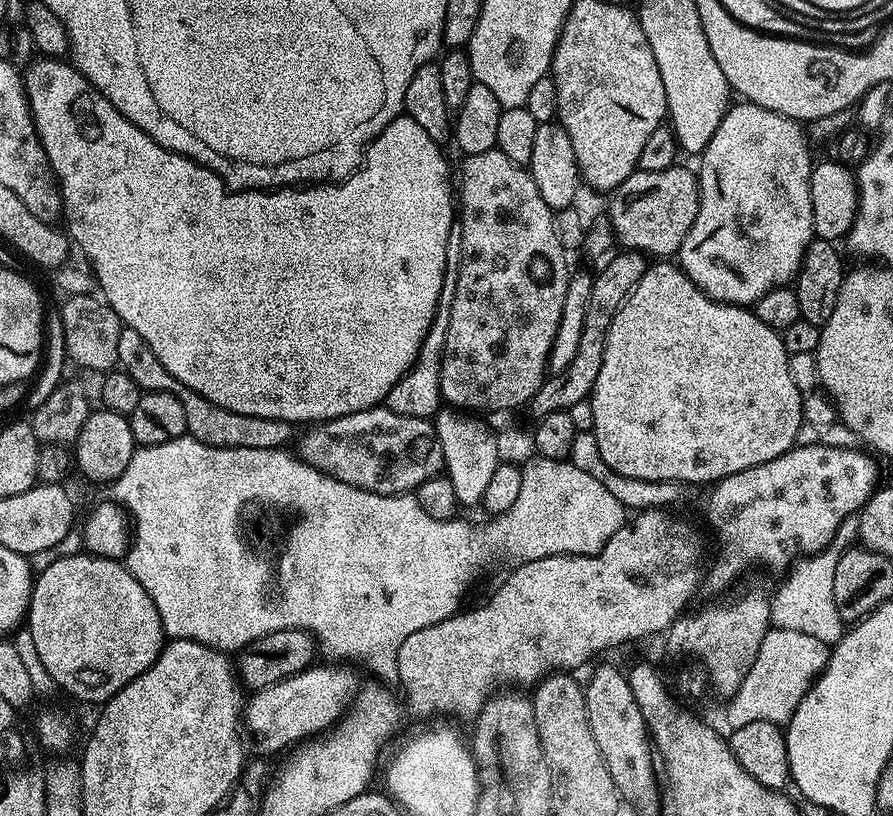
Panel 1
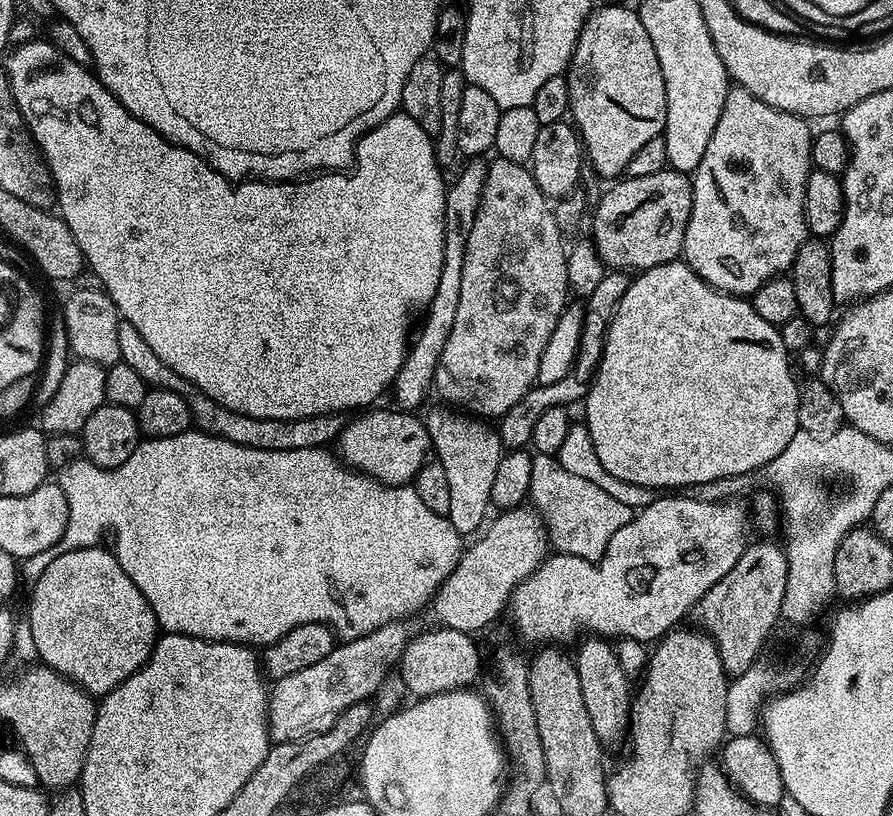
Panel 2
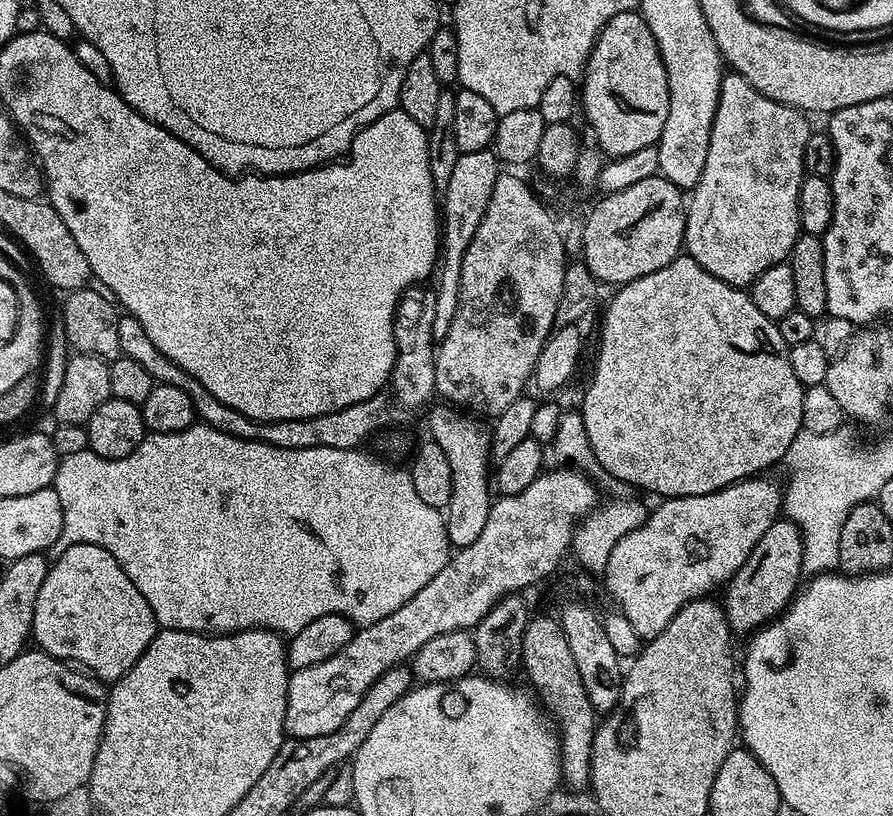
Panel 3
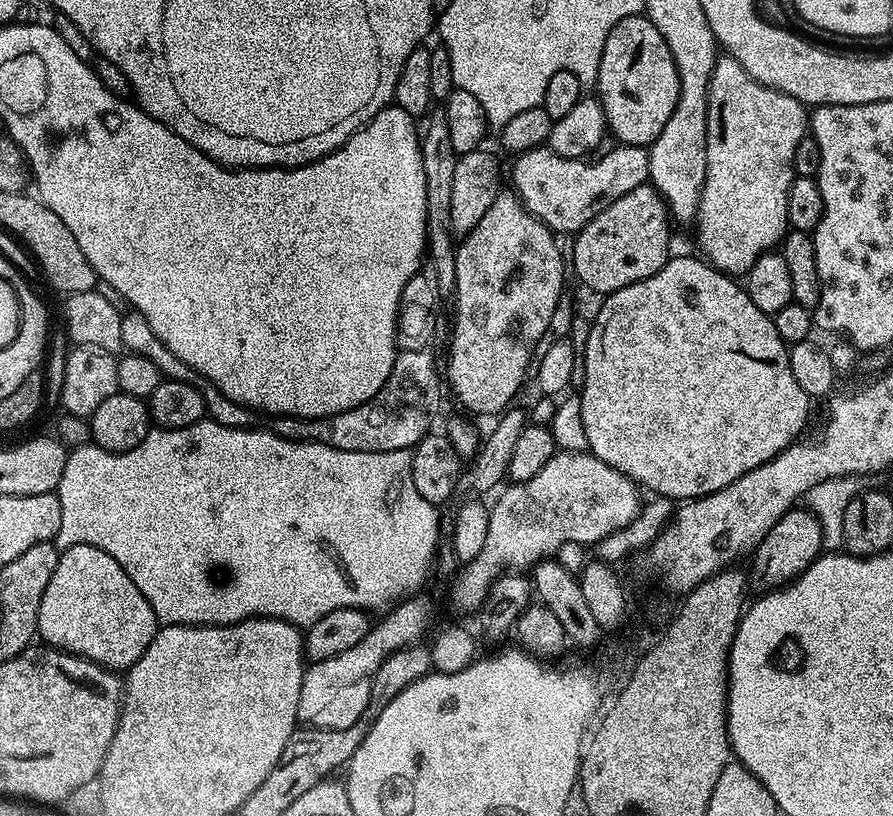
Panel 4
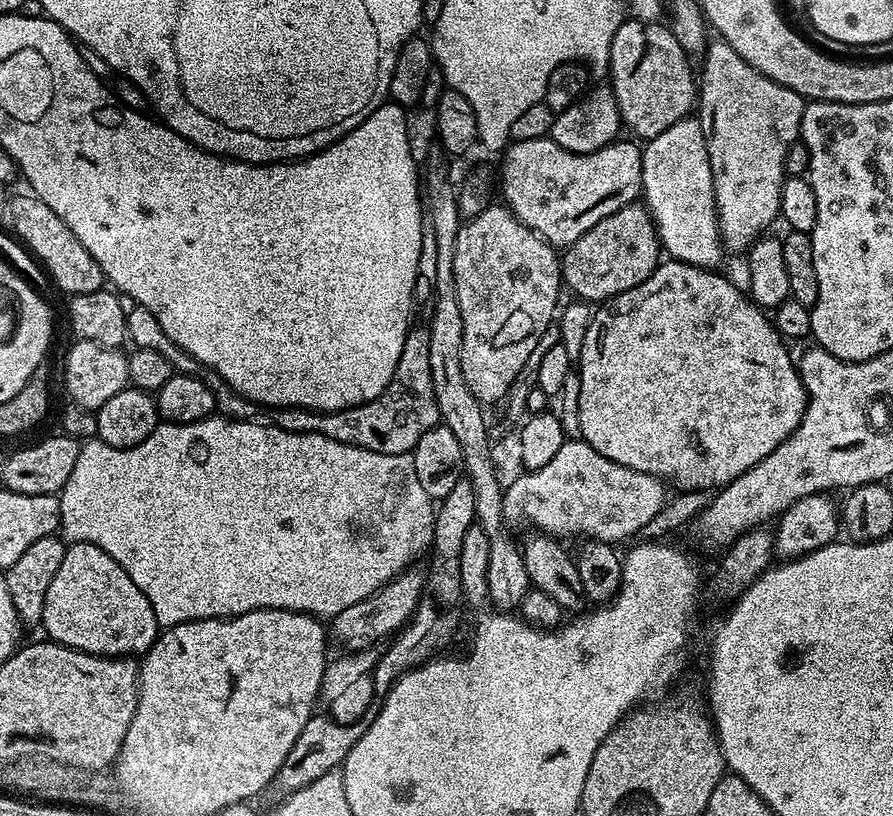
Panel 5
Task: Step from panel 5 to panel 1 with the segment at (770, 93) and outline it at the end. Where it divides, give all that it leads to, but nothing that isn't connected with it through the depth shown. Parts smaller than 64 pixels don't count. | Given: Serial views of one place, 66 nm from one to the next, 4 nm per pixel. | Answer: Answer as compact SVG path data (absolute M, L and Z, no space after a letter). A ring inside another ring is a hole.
M736 103L725 112L714 138L699 157L700 209L682 242L678 264L712 300L752 306L771 288L783 288L795 281L806 246L814 238L808 185L814 159L808 153L809 137L797 121L757 104Z

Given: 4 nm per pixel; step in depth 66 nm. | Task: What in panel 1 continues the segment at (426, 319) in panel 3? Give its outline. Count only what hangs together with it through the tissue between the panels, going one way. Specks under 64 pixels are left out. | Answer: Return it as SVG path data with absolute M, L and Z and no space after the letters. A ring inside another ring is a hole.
M124 326L121 327L118 334L118 365L134 382L138 382L141 390L146 392L169 392L182 402L182 410L186 410L186 426L188 427L187 435L193 436L198 442L206 446L215 448L253 448L254 450L270 450L271 448L284 448L292 440L291 420L271 420L261 416L247 416L238 414L234 410L226 410L222 406L214 406L210 398L202 398L194 390L190 390L158 358L154 355L154 350L142 342L142 334L138 330Z

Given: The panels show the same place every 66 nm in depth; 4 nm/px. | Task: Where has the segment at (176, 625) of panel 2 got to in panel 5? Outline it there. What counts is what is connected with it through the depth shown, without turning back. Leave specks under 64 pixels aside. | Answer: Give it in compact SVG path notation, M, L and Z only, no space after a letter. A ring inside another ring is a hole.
M209 418L189 424L161 422L141 444L133 448L112 448L98 438L85 439L80 445L78 462L74 462L74 470L70 473L66 486L58 494L60 502L59 531L62 533L63 539L73 544L93 544L106 550L106 554L110 554L110 558L114 558L114 562L118 562L118 566L122 566L122 570L126 570L126 574L130 574L130 582L134 582L134 586L138 586L138 590L142 590L142 594L146 594L146 598L150 602L150 610L154 610L154 618L161 629L172 628L175 624L185 624L191 620L219 620L229 616L241 616L247 612L253 612L256 608L281 608L291 612L306 612L317 618L331 618L337 616L342 610L346 610L346 606L354 606L354 602L362 602L362 598L374 594L383 584L389 584L399 572L404 571L415 561L412 560L415 556L420 556L423 552L425 555L429 551L432 542L434 501L431 496L426 494L426 490L422 490L422 482L418 482L418 474L414 474L414 462L409 453L378 454L374 450L334 442L334 438L326 438L317 432L291 432L282 430L275 423L260 423L256 420L229 420L227 418Z

